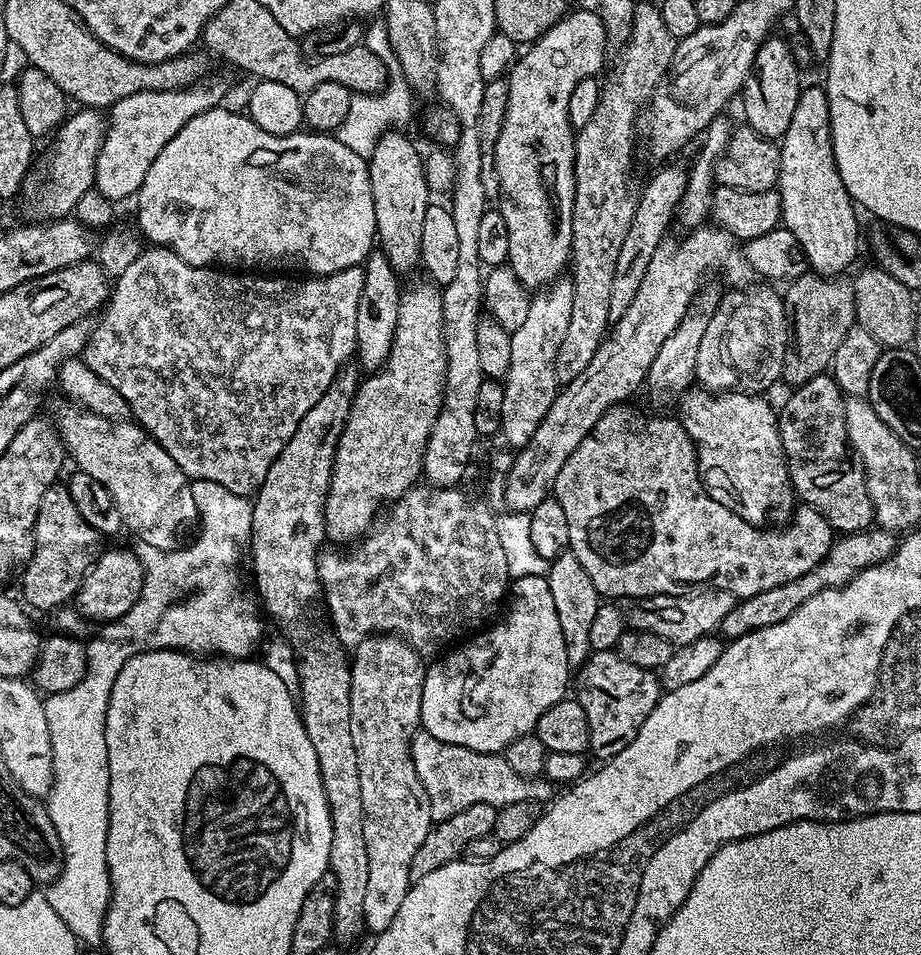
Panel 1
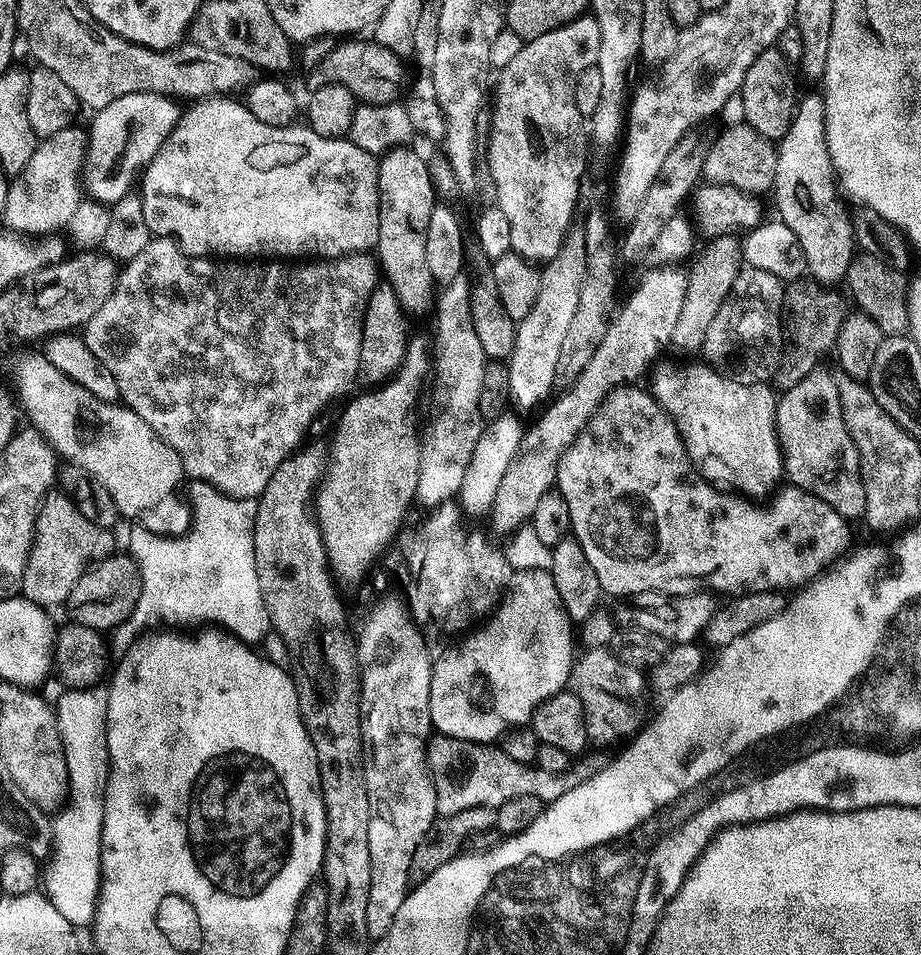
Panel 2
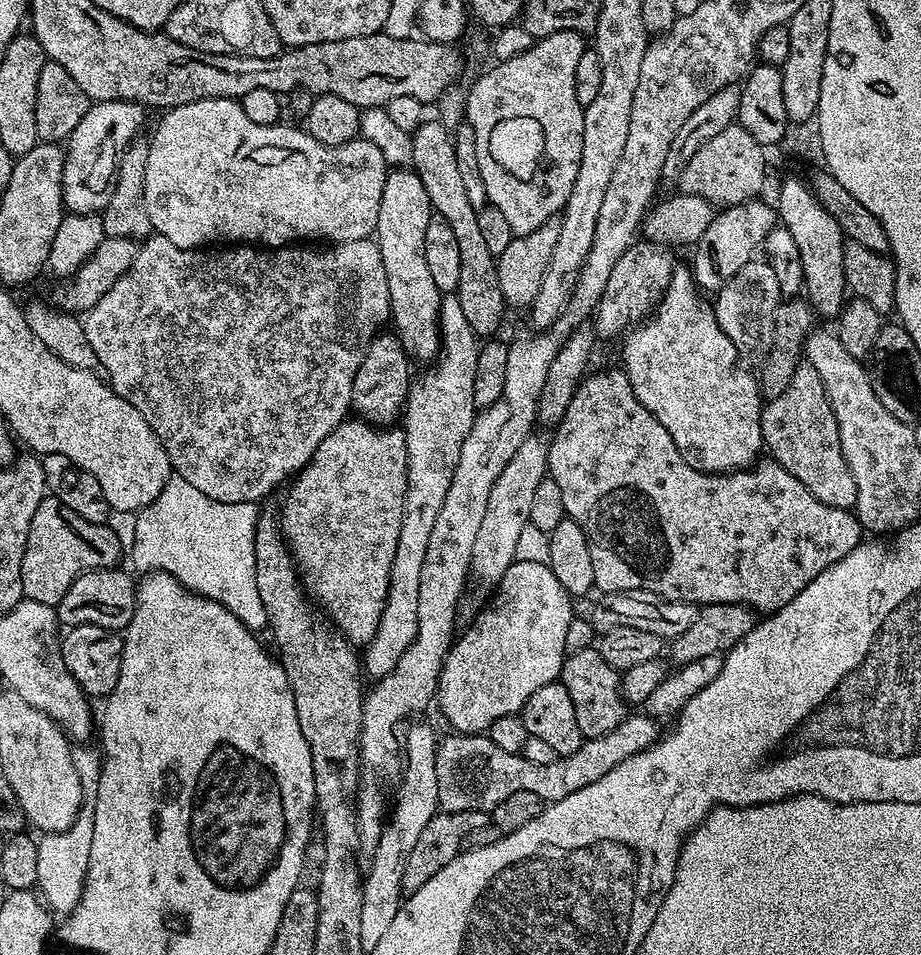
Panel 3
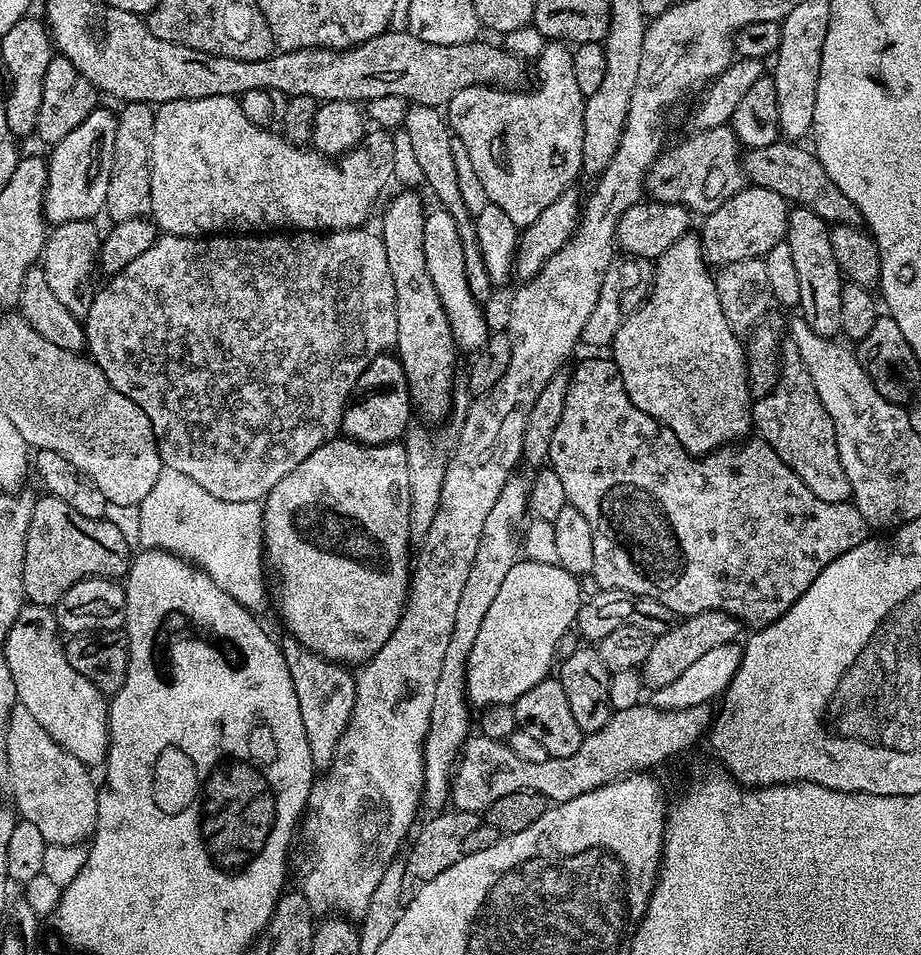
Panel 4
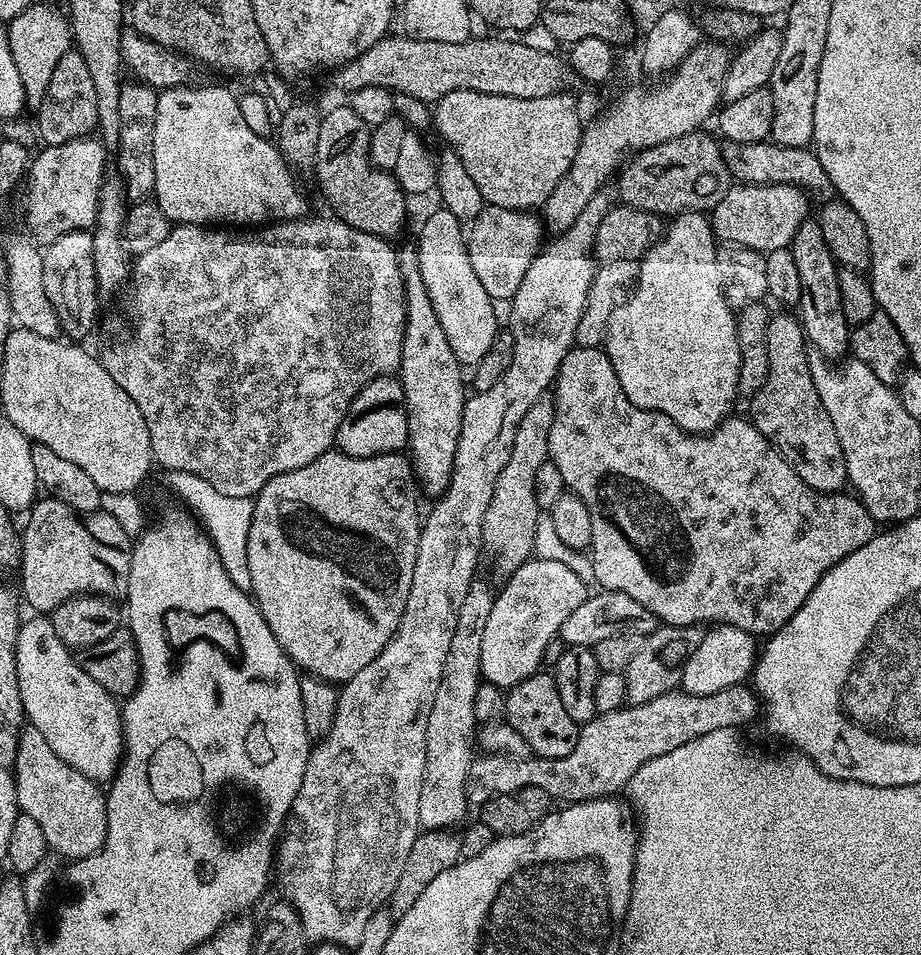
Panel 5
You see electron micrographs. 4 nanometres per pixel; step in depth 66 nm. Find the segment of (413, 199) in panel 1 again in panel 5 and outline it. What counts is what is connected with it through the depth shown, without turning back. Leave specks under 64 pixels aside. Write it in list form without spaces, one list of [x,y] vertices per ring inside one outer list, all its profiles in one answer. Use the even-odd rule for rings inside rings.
[[[415,247],[400,248],[397,251],[396,257],[398,258],[398,270],[402,270],[402,282],[404,283],[404,301],[406,302],[406,326],[404,327],[404,337],[402,338],[402,358],[400,359],[400,366],[398,369],[398,379],[400,385],[404,388],[404,397],[406,398],[406,410],[408,411],[408,446],[407,451],[410,453],[412,462],[412,471],[414,479],[418,485],[419,491],[424,492],[431,498],[439,498],[446,490],[446,486],[450,482],[450,474],[454,468],[454,454],[458,450],[458,434],[462,430],[462,410],[464,409],[464,401],[466,399],[466,391],[464,392],[464,384],[466,388],[466,380],[460,377],[462,365],[458,358],[454,356],[454,351],[451,350],[449,339],[446,338],[445,331],[442,330],[442,325],[438,322],[438,317],[434,312],[433,303],[430,302],[429,291],[426,290],[426,285],[422,280],[422,273],[419,270],[419,254]]]

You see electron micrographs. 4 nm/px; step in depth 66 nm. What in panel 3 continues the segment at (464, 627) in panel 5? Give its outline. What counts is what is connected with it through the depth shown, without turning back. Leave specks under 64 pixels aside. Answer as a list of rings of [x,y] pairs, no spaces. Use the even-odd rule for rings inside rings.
[[[533,434],[524,439],[522,446],[514,450],[514,458],[506,462],[506,470],[498,474],[498,482],[494,482],[494,490],[490,490],[490,499],[486,502],[486,514],[482,518],[482,526],[478,526],[478,538],[474,538],[474,550],[472,551],[472,570],[471,575],[482,587],[487,590],[495,589],[499,584],[502,574],[510,570],[512,563],[517,560],[516,551],[518,550],[518,537],[528,524],[530,518],[530,505],[534,499],[538,482],[542,482],[548,476],[548,447],[549,441]]]

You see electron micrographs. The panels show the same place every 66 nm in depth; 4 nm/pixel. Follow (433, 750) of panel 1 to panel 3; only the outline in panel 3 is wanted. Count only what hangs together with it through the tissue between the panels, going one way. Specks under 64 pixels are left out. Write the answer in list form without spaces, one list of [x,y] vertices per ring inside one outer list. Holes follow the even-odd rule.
[[[647,714],[640,716],[625,715],[621,724],[610,734],[602,734],[593,740],[585,740],[574,754],[561,756],[546,766],[538,766],[538,762],[530,762],[521,753],[506,754],[494,746],[487,734],[448,734],[436,746],[436,773],[438,774],[438,808],[441,812],[461,812],[462,810],[478,810],[491,813],[498,802],[510,798],[510,794],[518,790],[531,790],[545,802],[561,800],[574,790],[582,790],[582,786],[590,786],[590,782],[598,782],[614,766],[626,762],[626,758],[634,758],[642,750],[661,739],[662,728],[655,719]]]

